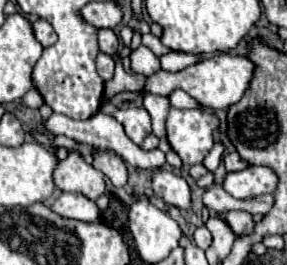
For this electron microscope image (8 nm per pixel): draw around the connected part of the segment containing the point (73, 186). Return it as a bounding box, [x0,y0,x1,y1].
[54,153,106,201]

